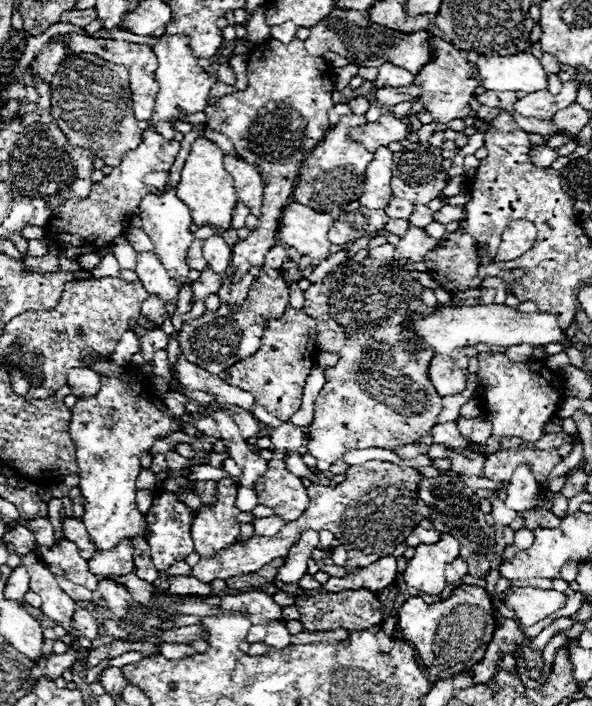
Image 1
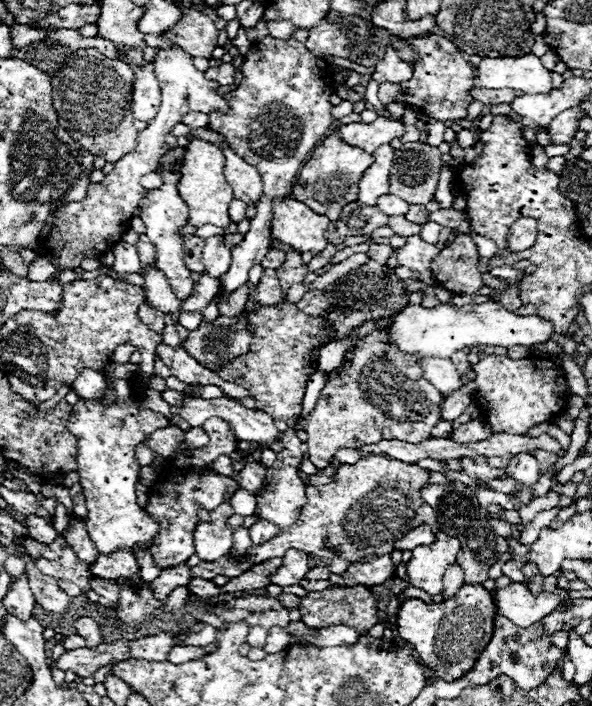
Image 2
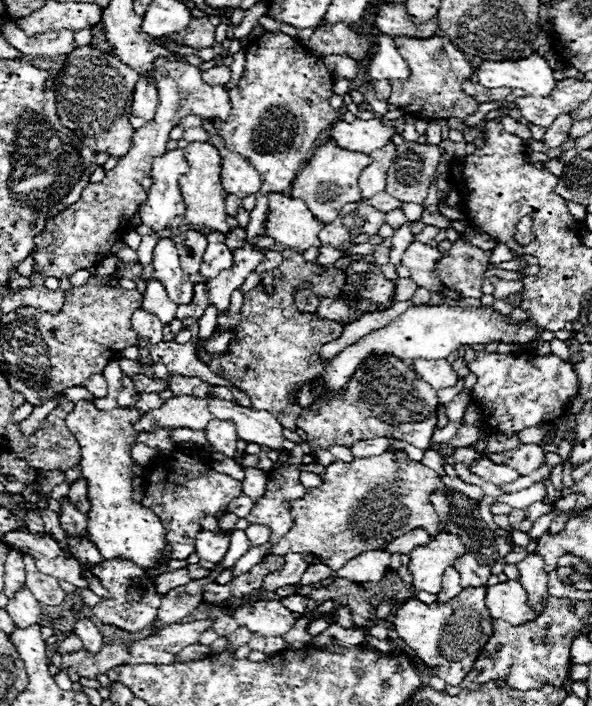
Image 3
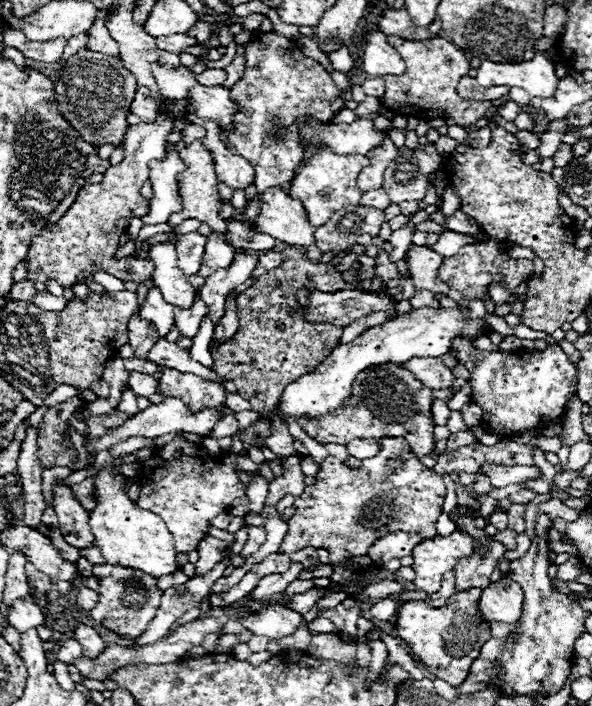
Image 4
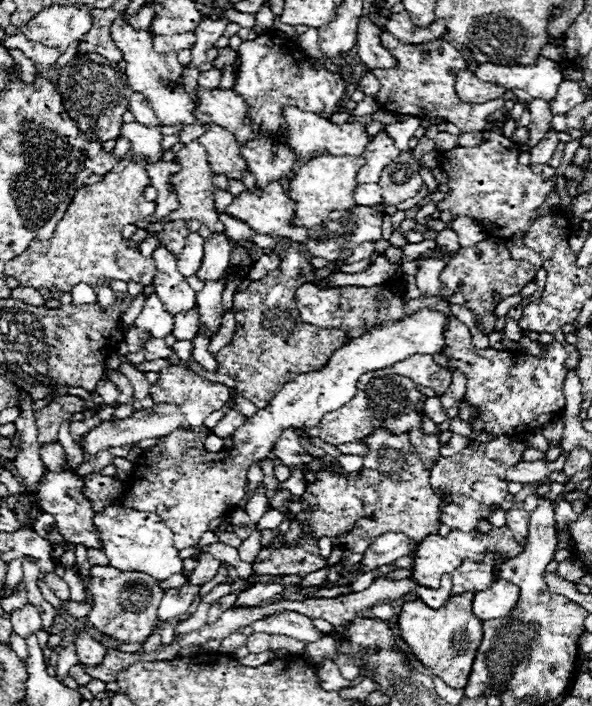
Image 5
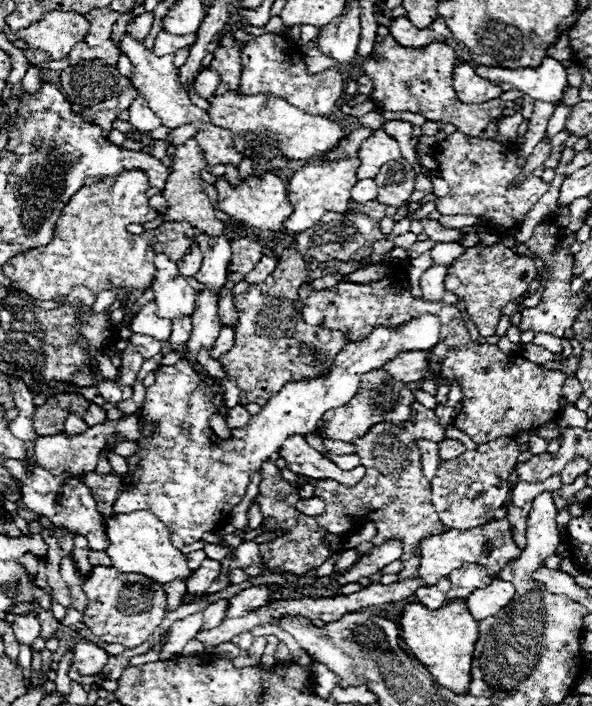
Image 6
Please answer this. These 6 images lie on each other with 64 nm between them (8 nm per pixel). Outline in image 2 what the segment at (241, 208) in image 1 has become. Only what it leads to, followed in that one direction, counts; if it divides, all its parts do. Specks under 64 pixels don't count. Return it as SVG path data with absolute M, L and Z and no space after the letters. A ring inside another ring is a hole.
M232 200L230 206L228 206L228 214L230 214L230 220L232 222L240 222L244 218L244 212L246 212L246 202L240 202L240 200Z

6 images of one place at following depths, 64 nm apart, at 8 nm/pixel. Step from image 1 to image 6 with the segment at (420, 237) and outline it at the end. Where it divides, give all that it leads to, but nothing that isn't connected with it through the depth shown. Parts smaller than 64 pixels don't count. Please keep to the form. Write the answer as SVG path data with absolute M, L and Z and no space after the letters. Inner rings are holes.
M430 266L420 278L422 298L428 302L448 302L456 306L458 298L452 292L446 292L444 278L446 278L446 266Z

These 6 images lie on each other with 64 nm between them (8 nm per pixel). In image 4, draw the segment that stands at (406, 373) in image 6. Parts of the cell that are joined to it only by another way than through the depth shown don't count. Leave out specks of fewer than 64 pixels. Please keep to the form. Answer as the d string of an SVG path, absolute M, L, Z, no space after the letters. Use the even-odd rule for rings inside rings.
M410 358L402 366L406 370L410 370L430 390L450 388L454 384L452 370L448 366L444 366L440 358Z

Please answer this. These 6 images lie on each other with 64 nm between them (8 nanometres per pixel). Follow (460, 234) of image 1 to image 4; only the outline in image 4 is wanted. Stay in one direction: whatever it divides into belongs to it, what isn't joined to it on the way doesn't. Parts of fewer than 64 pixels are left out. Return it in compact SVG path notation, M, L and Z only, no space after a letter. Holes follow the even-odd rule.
M498 240L482 242L482 244L466 244L458 250L456 256L444 258L438 278L446 282L450 288L462 292L466 300L484 300L488 298L488 286L492 282L502 282L502 286L510 292L528 278L534 276L534 264L530 260L512 260L504 250L504 244Z

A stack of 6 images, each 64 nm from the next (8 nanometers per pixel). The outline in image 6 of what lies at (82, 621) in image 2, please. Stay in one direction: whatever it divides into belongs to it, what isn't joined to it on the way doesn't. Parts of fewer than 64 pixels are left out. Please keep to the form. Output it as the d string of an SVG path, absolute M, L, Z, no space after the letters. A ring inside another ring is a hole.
M80 642L74 648L74 658L72 658L72 666L82 674L82 676L94 676L98 674L106 664L108 664L108 654L90 644L90 642Z

